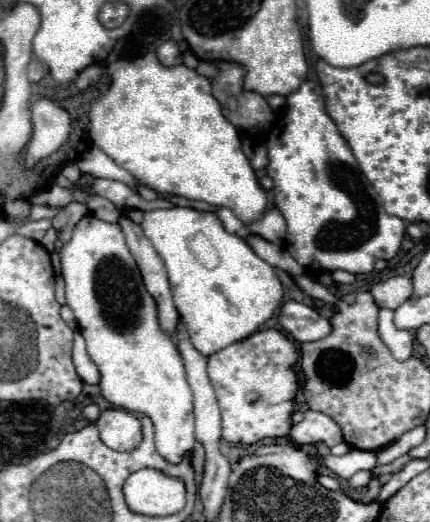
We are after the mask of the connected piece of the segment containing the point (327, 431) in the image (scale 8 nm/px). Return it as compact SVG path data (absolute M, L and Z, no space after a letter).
M308 410L308 412L304 412L304 420L300 424L292 426L290 438L298 446L322 442L328 448L332 448L342 442L342 430L340 430L340 424L332 418L328 418L326 414Z

